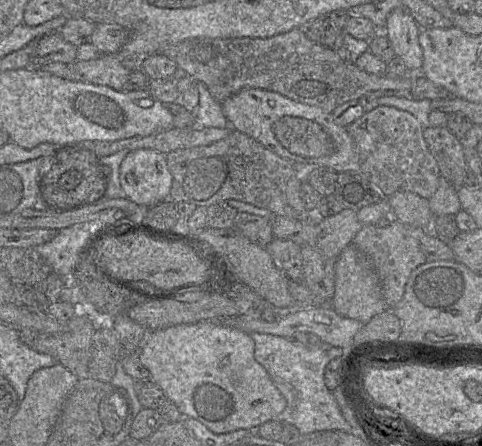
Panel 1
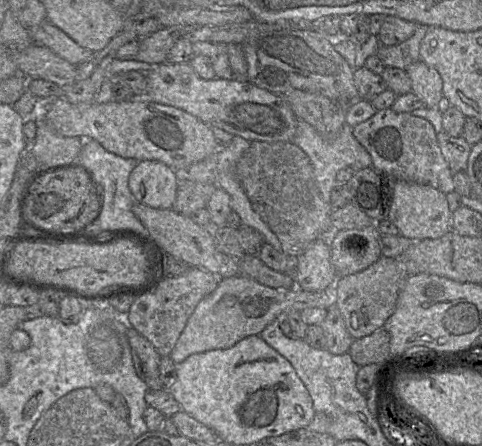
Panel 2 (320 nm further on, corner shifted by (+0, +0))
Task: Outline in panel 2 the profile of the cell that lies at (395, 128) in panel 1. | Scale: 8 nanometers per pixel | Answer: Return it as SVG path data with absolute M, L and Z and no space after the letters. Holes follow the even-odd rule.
M387 108L357 124L353 135L370 154L374 169L396 180L431 186L444 194L455 191L453 174L438 145L437 133L426 119Z

